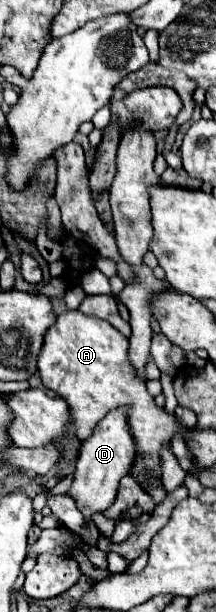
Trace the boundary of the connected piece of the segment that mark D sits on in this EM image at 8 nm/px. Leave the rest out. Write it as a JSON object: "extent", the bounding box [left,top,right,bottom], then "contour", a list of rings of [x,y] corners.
{"extent":[68,407,136,519],"contour":[[[118,407],[118,409],[110,411],[94,427],[90,439],[82,441],[82,445],[80,445],[80,457],[76,463],[76,477],[74,477],[74,483],[68,491],[68,495],[76,501],[78,509],[86,515],[86,519],[90,519],[92,513],[104,511],[110,507],[110,503],[114,503],[120,479],[128,473],[132,463],[136,461],[136,443],[132,439],[126,409],[128,407]]]}

